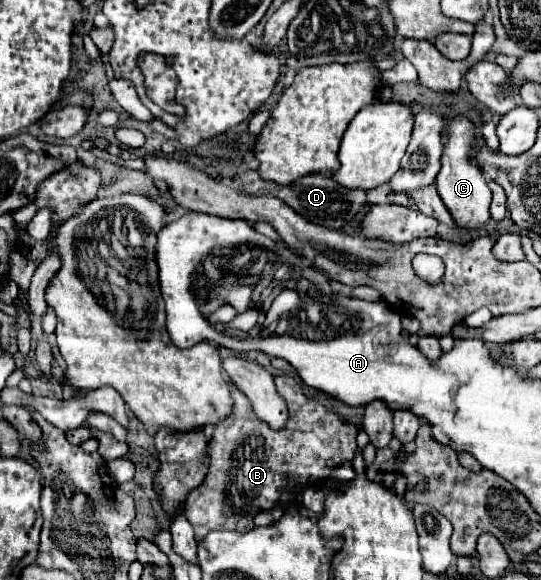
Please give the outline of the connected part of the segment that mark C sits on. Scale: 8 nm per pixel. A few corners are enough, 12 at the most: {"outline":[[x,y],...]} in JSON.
{"outline":[[448,122],[438,194],[456,226],[476,232],[492,192],[470,162],[474,124]]}

